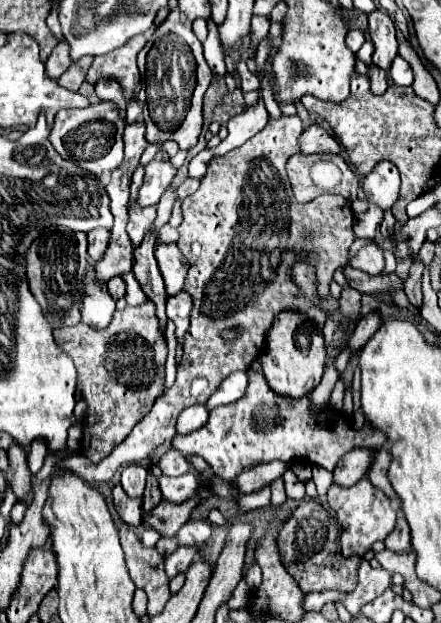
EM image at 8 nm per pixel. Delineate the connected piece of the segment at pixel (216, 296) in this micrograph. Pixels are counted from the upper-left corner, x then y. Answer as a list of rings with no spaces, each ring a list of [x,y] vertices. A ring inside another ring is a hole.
[[[281,115],[279,119],[269,117],[265,129],[261,129],[255,137],[245,141],[241,147],[237,147],[225,155],[217,155],[209,161],[207,173],[201,177],[199,189],[183,201],[183,223],[177,227],[177,231],[179,231],[177,247],[189,261],[189,271],[185,277],[183,291],[187,291],[193,299],[191,323],[189,323],[189,329],[185,333],[185,343],[183,343],[185,355],[183,355],[181,365],[177,367],[177,379],[175,379],[173,387],[169,387],[157,399],[157,403],[154,403],[149,415],[145,415],[145,419],[141,423],[137,423],[137,427],[131,431],[129,439],[125,439],[125,443],[121,443],[101,463],[91,463],[85,455],[73,453],[59,463],[61,469],[75,471],[87,483],[105,483],[105,481],[111,481],[113,473],[119,467],[139,463],[141,459],[149,457],[159,445],[163,445],[165,441],[173,439],[173,435],[177,435],[175,421],[177,421],[177,415],[185,407],[207,403],[207,399],[217,391],[217,387],[223,383],[223,379],[227,375],[231,375],[233,371],[247,371],[251,367],[251,363],[261,355],[267,331],[273,327],[275,317],[281,311],[307,313],[308,319],[313,321],[311,323],[314,324],[315,329],[323,328],[325,313],[321,309],[317,309],[313,303],[305,301],[299,295],[297,287],[287,277],[287,269],[293,263],[291,249],[305,235],[305,231],[311,231],[311,235],[315,237],[313,243],[317,245],[317,255],[319,255],[319,261],[315,265],[317,279],[319,279],[319,295],[325,297],[329,293],[329,281],[333,279],[335,269],[339,265],[347,263],[347,251],[355,239],[355,235],[353,235],[355,217],[353,217],[351,203],[343,195],[325,193],[325,195],[319,195],[317,199],[313,199],[311,203],[295,201],[289,179],[287,179],[285,163],[291,155],[297,153],[297,133],[301,133],[301,131],[303,131],[303,123],[297,115],[291,115],[291,117]],[[231,325],[239,325],[243,329],[243,333],[237,337],[235,343],[225,343],[219,337],[219,331],[227,329]]]

